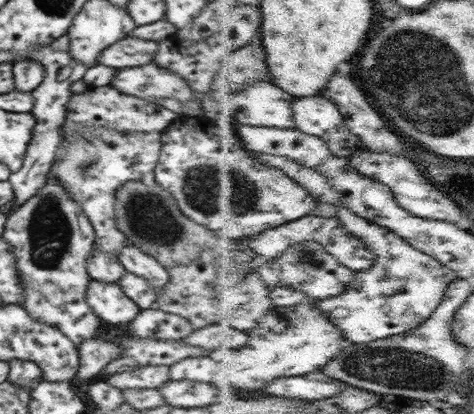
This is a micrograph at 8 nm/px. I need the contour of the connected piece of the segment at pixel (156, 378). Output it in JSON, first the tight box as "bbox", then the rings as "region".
{"bbox":[106,365,169,390],"region":[[[148,365],[109,376],[106,382],[121,390],[157,389],[169,381],[169,367]]]}

